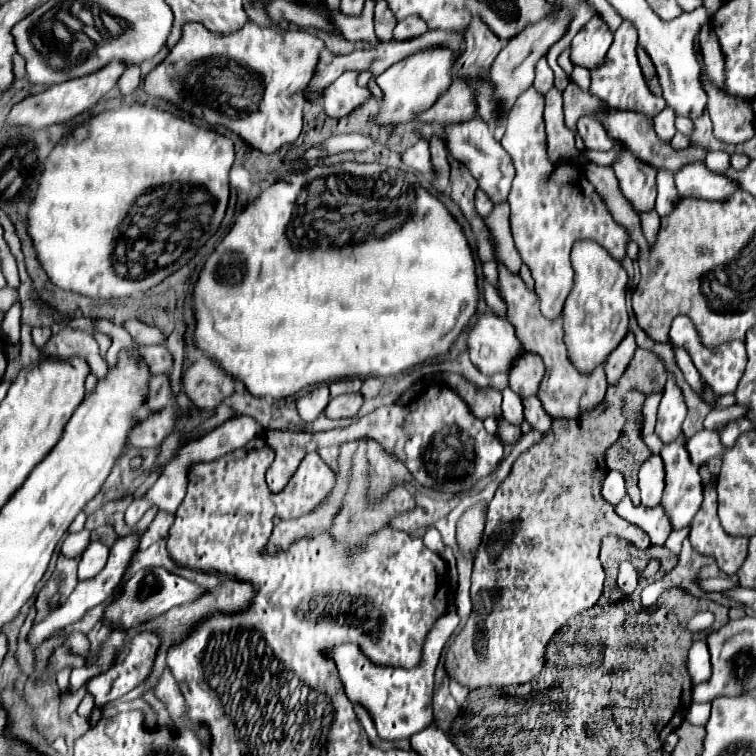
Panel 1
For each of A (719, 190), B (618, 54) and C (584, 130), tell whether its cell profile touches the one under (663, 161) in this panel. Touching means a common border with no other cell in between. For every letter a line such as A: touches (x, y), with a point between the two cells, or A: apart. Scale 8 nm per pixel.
A: touches (688, 163)
B: touches (634, 111)
C: touches (604, 126)

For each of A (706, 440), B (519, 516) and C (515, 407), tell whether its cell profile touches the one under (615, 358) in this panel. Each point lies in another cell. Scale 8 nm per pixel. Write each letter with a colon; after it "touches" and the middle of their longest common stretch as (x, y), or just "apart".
A: apart
B: touches (626, 369)
C: apart

